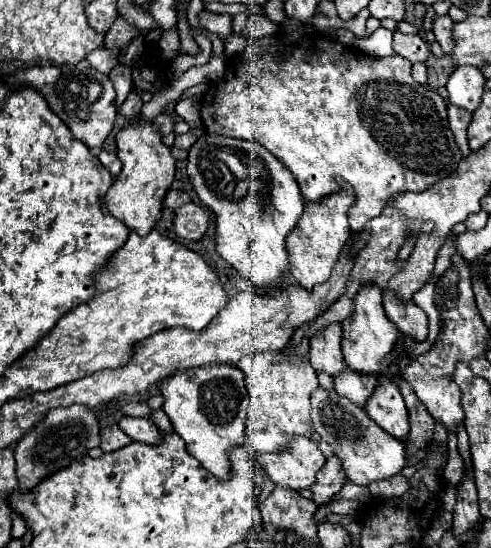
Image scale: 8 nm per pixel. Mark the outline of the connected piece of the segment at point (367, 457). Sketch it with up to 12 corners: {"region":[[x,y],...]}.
{"region":[[333,388],[311,418],[351,482],[403,470],[405,446]]}

